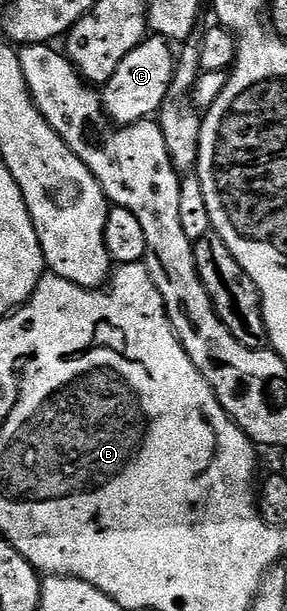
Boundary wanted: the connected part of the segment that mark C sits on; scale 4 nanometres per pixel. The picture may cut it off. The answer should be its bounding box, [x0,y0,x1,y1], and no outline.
[101,34,176,125]

